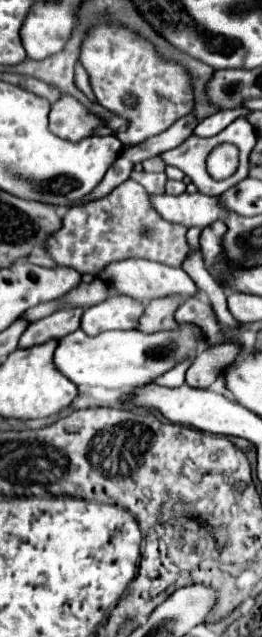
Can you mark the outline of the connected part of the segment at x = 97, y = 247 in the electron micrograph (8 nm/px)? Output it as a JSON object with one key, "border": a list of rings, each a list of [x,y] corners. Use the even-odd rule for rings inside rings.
{"border":[[[128,179],[112,191],[108,199],[100,199],[84,207],[70,207],[62,219],[62,227],[46,239],[44,249],[56,265],[72,267],[80,275],[98,275],[104,265],[128,257],[144,257],[170,267],[180,267],[190,247],[186,241],[186,227],[164,221],[152,207],[146,189]],[[144,229],[150,229],[150,235],[142,235]]]}

